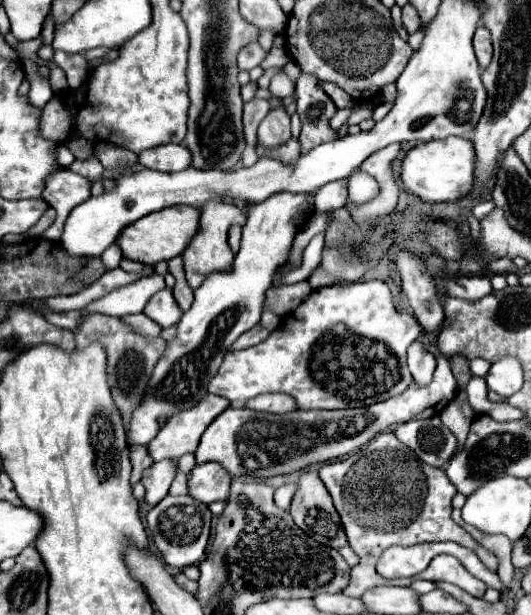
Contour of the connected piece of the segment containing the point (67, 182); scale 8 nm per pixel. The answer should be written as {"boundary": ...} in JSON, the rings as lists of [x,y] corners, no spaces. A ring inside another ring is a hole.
{"boundary":[[[59,167],[53,177],[45,179],[45,191],[43,199],[57,211],[57,221],[45,231],[45,239],[59,239],[63,233],[63,225],[67,215],[77,207],[79,203],[87,201],[91,195],[91,181],[87,177],[81,177],[73,173],[71,169]]]}

